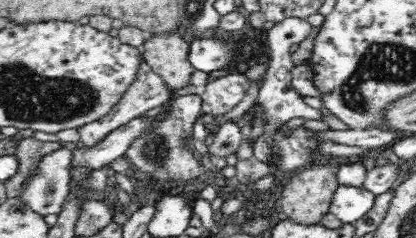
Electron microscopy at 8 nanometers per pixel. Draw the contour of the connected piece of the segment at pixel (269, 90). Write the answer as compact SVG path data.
M286 17L283 21L276 23L267 33L267 42L270 46L268 68L264 73L264 82L258 95L257 103L263 109L265 118L264 133L254 142L254 157L262 162L263 165L272 166L272 158L275 154L274 135L290 119L301 117L302 119L317 119L323 115L316 108L312 108L302 101L302 96L290 88L291 74L290 70L294 67L291 61L290 48L293 45L300 44L304 41L312 30L312 25L308 23L307 18Z

